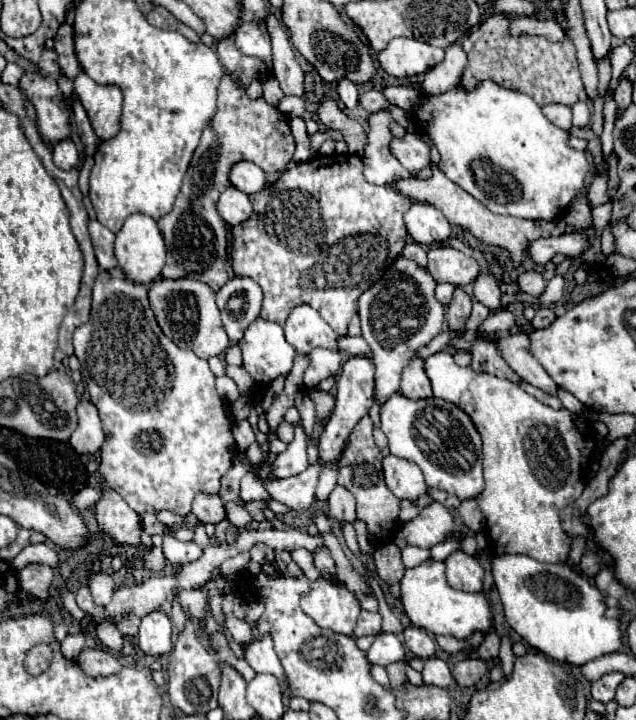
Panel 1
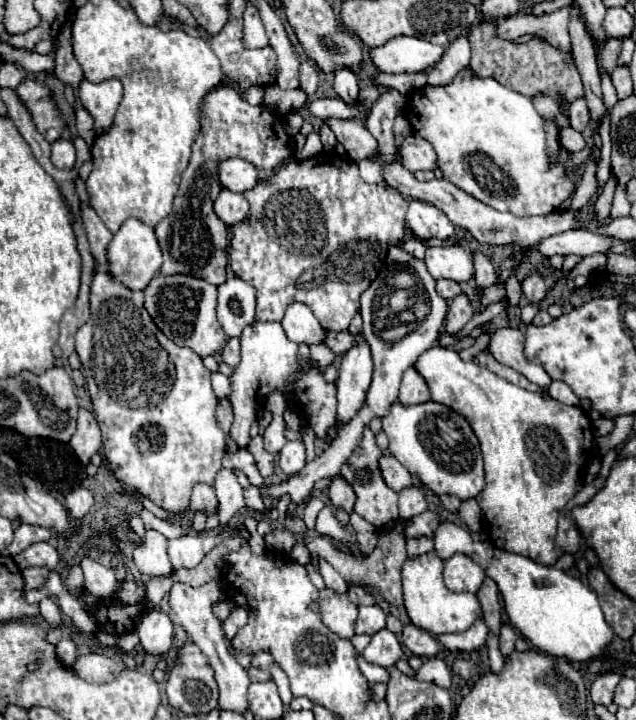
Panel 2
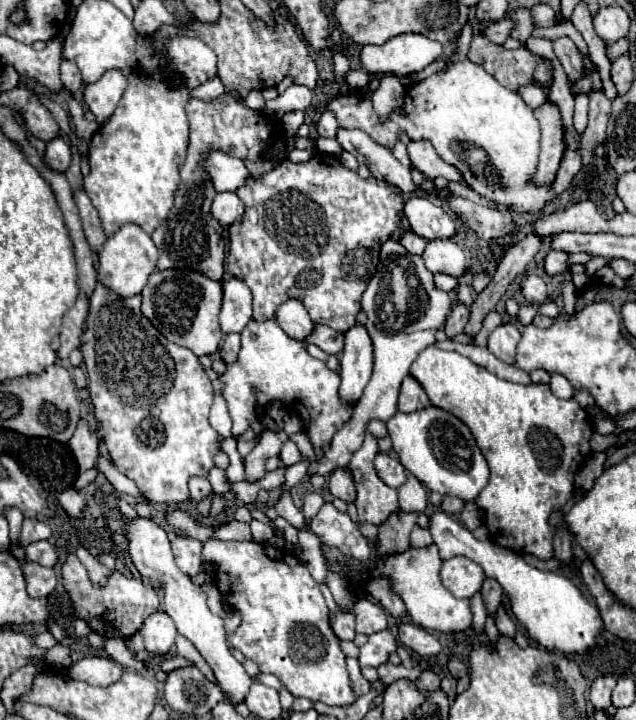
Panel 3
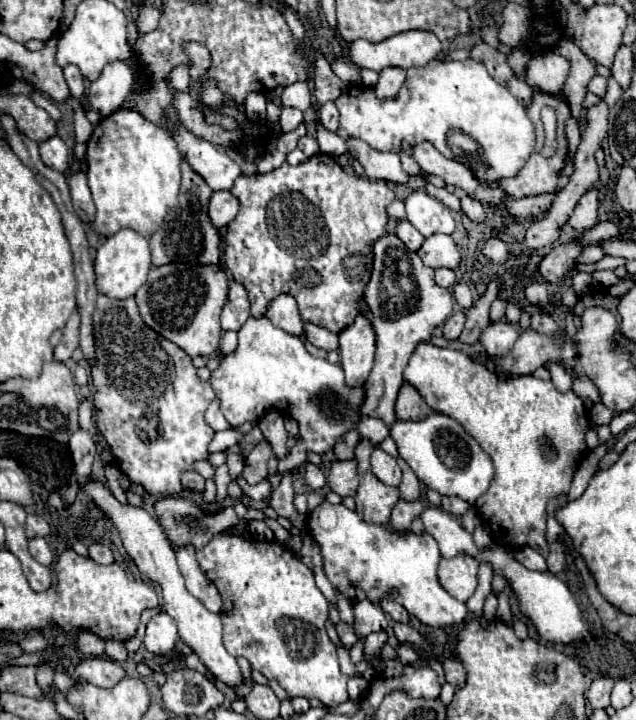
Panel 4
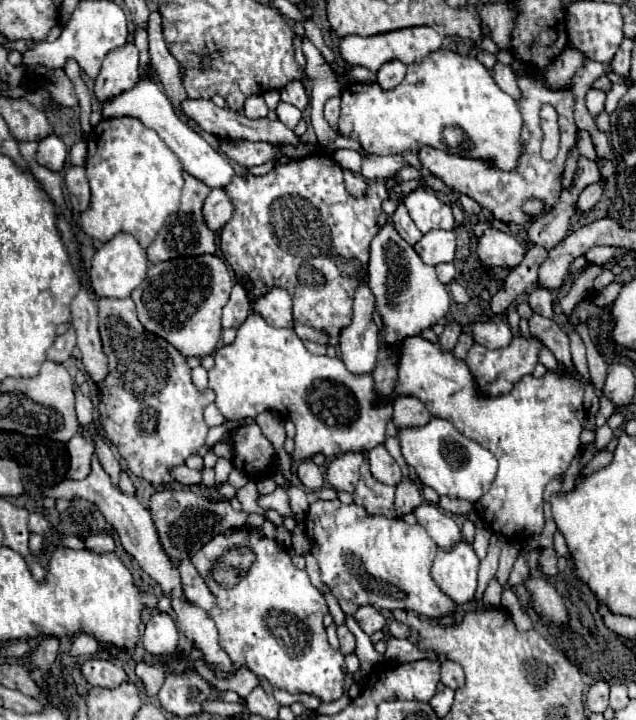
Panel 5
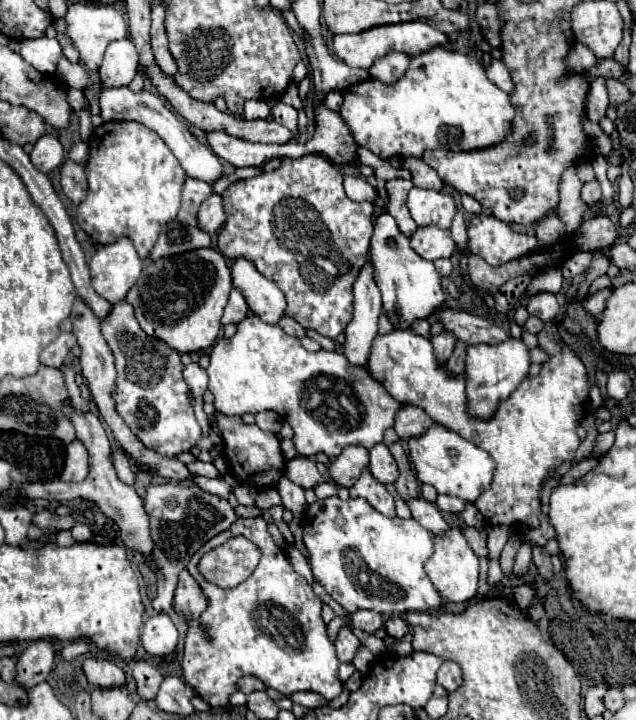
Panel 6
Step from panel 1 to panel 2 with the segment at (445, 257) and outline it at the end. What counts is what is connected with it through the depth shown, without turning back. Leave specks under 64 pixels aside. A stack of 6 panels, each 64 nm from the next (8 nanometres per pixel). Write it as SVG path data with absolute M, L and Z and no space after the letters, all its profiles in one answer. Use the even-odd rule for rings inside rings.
M428 248L426 250L426 266L428 272L436 280L454 280L454 282L468 282L474 278L474 262L472 254L464 248Z

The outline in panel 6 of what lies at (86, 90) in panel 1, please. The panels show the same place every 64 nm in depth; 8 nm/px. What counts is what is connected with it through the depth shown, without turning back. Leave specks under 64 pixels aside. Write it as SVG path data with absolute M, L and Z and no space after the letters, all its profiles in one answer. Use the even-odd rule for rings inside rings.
M130 38L118 40L116 44L110 44L104 62L98 70L100 84L104 88L120 88L128 86L138 70L138 50Z

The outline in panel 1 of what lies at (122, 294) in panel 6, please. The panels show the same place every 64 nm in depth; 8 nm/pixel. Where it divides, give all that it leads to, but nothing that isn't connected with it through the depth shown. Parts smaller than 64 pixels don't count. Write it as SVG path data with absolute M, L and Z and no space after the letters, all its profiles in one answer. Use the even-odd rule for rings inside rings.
M132 214L126 218L122 230L116 234L116 258L120 270L126 274L128 280L150 284L160 276L160 270L166 262L166 244L158 222L146 214Z

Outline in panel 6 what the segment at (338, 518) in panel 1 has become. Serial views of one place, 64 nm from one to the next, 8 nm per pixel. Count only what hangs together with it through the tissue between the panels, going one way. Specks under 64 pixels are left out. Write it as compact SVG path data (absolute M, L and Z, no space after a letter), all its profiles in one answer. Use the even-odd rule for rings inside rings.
M348 446L338 458L328 466L332 482L342 488L352 488L354 480L360 476L360 470L368 466L368 450L360 446Z

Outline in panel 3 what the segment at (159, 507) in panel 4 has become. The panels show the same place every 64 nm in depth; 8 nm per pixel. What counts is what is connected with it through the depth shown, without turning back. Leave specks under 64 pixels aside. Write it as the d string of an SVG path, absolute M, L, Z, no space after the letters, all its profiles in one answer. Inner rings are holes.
M172 510L168 512L168 522L174 530L180 530L182 534L186 536L192 536L192 538L198 538L198 540L208 540L208 536L212 536L214 528L204 528L200 524L196 524L186 512L180 512L180 510Z

